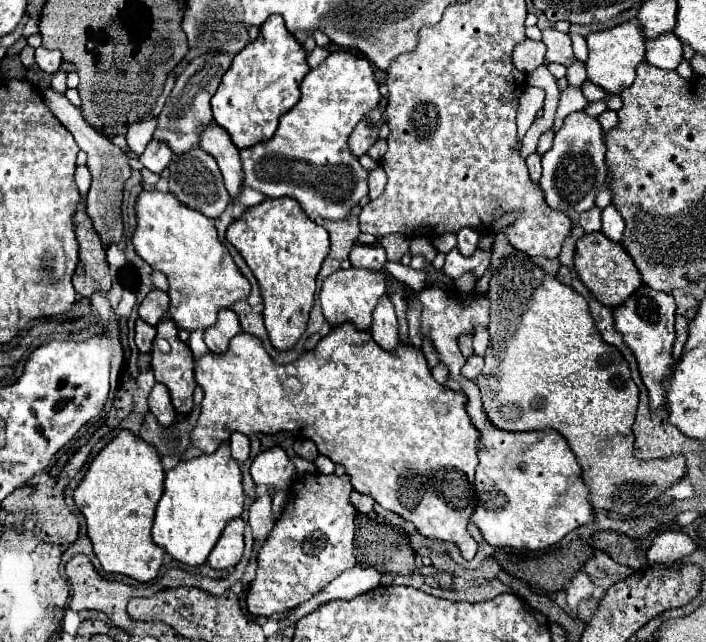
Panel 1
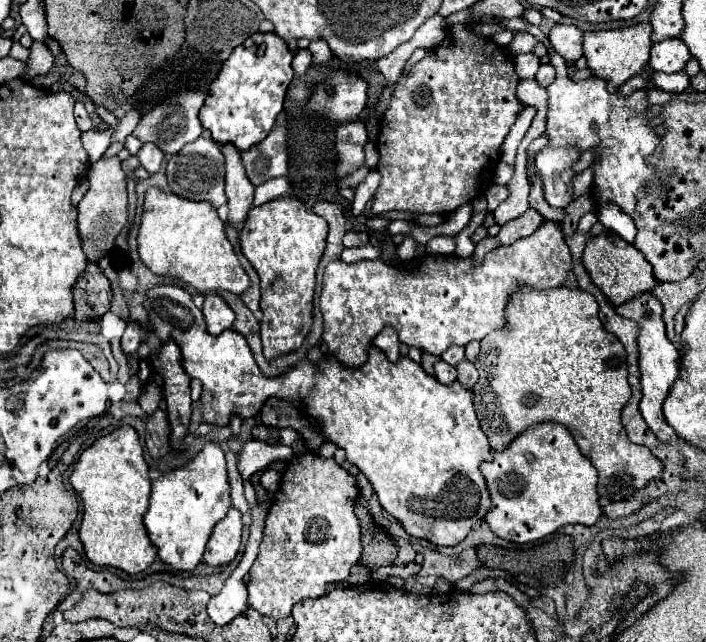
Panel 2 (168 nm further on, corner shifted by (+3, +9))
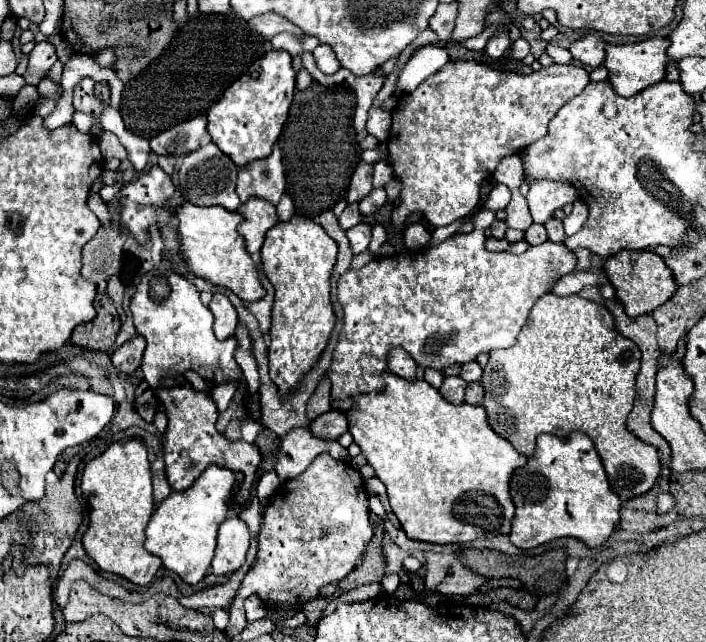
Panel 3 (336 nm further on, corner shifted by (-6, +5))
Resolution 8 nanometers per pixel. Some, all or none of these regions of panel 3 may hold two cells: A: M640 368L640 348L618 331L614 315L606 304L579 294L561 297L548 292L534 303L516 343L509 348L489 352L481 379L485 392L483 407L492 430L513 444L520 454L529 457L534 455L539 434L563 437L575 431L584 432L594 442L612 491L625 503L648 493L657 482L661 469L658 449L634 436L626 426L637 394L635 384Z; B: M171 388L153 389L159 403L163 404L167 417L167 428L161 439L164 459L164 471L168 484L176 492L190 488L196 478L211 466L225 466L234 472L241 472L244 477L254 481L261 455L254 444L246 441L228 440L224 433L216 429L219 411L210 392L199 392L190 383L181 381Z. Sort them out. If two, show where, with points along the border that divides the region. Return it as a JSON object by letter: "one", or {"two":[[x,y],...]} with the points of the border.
{"A":"one","B":"one"}

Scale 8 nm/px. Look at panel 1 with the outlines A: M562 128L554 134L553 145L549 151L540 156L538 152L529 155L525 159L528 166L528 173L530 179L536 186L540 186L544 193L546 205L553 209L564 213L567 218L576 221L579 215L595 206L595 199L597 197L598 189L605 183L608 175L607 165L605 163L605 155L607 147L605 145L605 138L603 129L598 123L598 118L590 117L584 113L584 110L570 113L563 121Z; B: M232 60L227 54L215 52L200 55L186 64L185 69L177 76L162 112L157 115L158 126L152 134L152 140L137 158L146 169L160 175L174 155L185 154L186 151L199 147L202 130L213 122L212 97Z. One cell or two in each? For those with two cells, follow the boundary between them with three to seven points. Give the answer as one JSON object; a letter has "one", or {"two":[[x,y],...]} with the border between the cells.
{"A":{"two":[[541,156],[541,171],[539,185]]},"B":{"two":[[152,140],[162,141],[174,154]]}}

